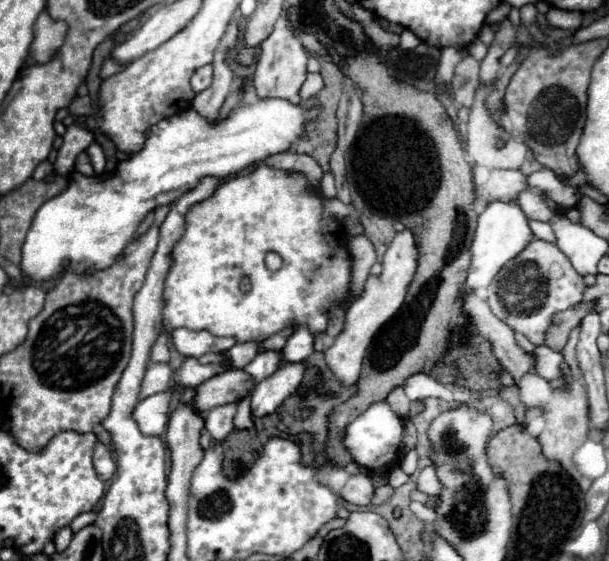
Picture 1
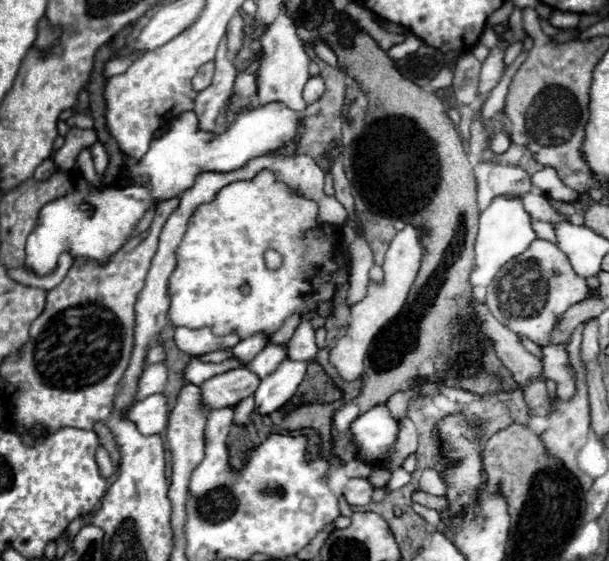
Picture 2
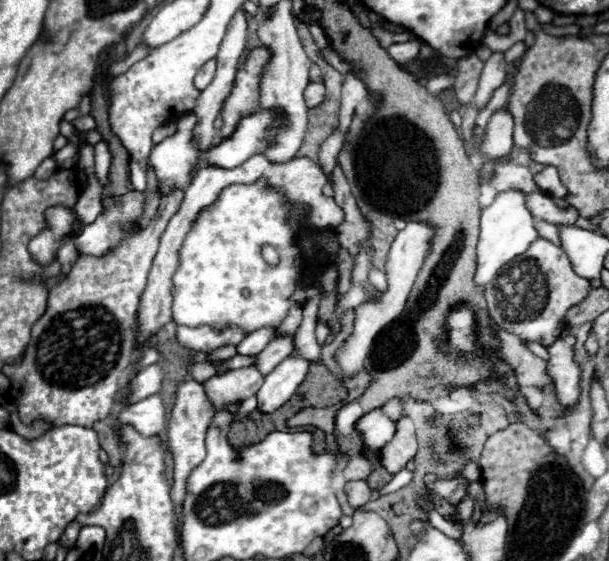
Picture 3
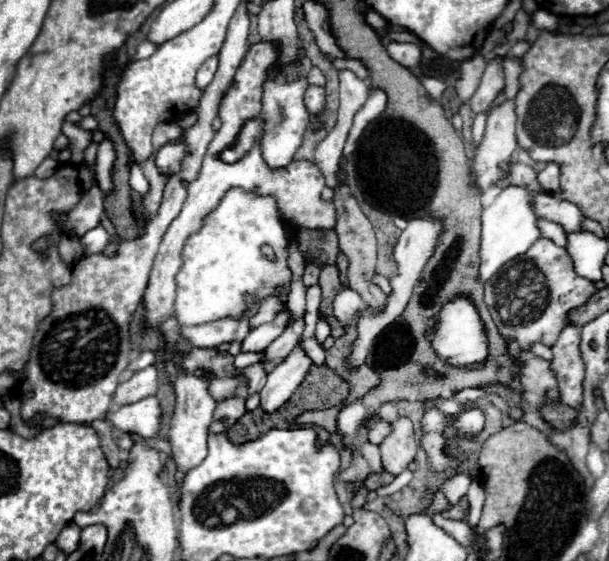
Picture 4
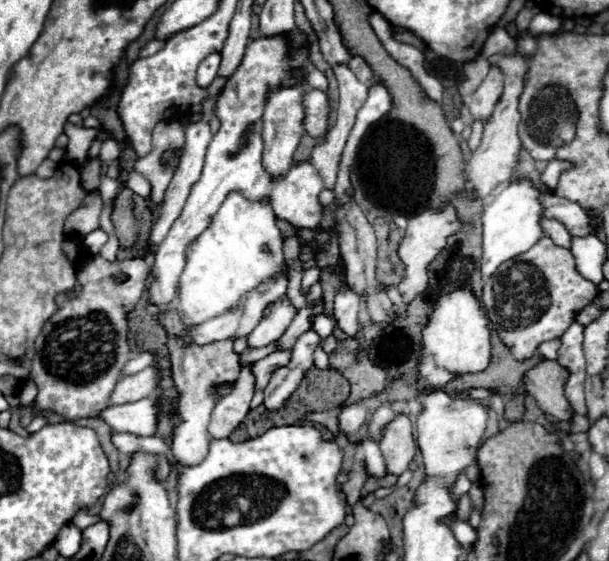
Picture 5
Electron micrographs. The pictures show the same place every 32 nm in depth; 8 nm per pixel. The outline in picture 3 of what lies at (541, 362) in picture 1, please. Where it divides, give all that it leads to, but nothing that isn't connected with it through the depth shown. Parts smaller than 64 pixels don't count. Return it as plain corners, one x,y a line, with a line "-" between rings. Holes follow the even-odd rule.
564,328
562,336
548,346
550,360
548,360
548,374
554,378
558,400
564,406
574,406
580,398
580,364
576,362
574,354
576,336
572,328

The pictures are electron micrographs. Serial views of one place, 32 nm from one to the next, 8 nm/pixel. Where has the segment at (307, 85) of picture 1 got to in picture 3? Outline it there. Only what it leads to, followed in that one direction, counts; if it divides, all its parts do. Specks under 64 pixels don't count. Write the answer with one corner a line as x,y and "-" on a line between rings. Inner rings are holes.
310,82
306,92
304,92
304,100
308,108
316,108
324,102
324,84
322,82

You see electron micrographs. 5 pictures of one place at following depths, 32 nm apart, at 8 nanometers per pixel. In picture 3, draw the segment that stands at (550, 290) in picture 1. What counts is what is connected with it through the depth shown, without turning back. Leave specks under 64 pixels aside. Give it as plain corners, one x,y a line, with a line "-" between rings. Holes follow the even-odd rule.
538,238
524,256
516,256
516,260
504,264
484,290
490,316
500,330
516,334
522,342
540,342
550,346
556,342
564,326
566,312
586,300
592,284
590,280
576,276
566,252
560,246

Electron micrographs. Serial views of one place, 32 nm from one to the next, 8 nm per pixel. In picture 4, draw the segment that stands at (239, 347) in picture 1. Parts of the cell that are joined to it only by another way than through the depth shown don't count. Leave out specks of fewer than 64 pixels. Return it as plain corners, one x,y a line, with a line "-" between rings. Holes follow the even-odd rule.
284,306
276,316
274,320
270,322
264,322
260,326
256,326
242,342
242,352
248,352
248,350
264,350
266,346
270,346
288,326
292,318
292,312

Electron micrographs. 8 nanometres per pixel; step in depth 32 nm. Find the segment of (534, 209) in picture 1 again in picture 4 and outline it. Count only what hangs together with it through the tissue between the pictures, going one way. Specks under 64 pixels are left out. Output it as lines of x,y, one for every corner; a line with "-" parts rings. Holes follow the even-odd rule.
550,192
536,194
536,214
540,218
562,224
566,232
586,232
582,228
582,224
586,220
582,210
568,200
558,200
558,196
554,196

